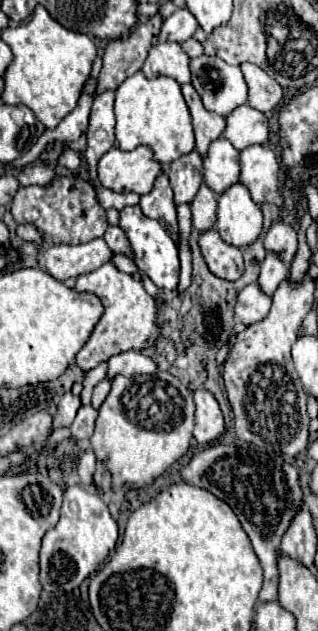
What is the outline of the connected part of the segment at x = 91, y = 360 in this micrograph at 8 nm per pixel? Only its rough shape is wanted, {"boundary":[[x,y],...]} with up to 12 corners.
{"boundary":[[113,262],[79,276],[99,324],[75,358],[83,372],[155,346],[157,302]]}

